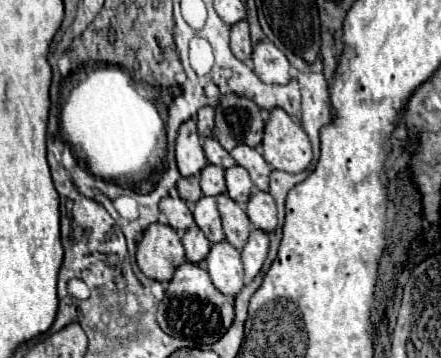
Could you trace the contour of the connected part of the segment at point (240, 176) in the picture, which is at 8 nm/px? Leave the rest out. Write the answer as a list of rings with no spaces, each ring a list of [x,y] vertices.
[[[231,166],[225,170],[225,184],[227,184],[227,194],[245,208],[251,192],[253,192],[253,182],[249,178],[249,172],[243,166]]]

